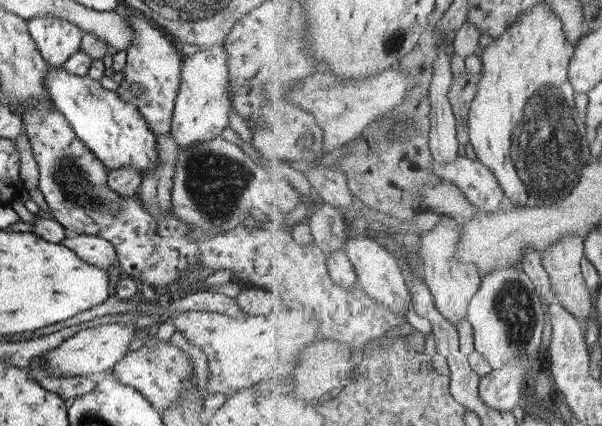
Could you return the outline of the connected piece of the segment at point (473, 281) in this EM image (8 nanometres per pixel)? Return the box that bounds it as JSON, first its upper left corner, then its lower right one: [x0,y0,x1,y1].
[421,217,482,325]

